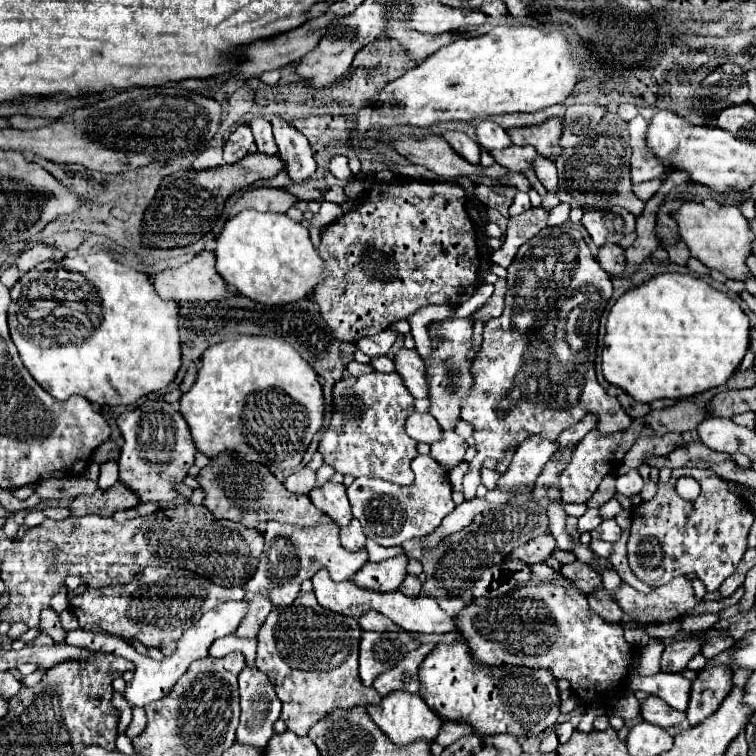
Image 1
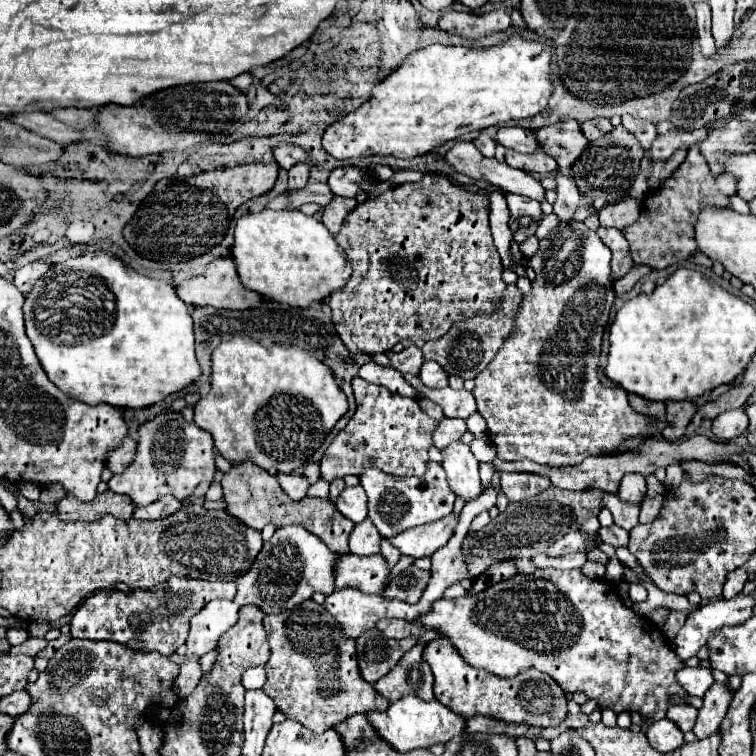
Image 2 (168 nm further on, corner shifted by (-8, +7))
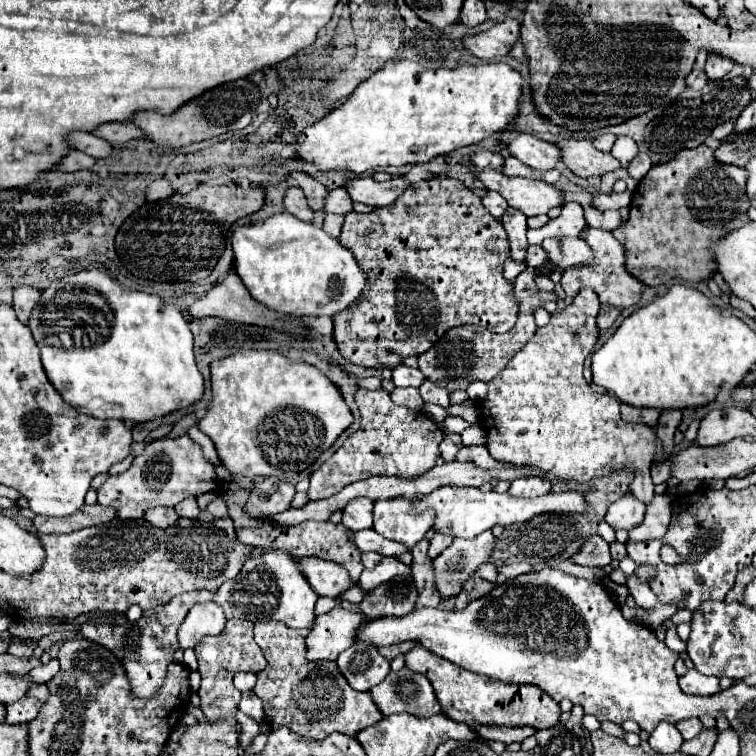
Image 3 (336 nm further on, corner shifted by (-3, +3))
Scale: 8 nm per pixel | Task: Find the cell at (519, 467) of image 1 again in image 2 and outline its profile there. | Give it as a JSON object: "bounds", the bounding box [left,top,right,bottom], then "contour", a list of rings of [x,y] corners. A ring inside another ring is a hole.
{"bounds":[501,474,551,502],"contour":[[[501,474],[501,488],[509,502],[531,498],[551,486],[548,478],[537,474]]]}

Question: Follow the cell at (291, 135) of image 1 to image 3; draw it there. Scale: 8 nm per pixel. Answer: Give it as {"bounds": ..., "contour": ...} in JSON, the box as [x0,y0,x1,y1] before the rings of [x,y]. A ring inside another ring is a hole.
{"bounds":[284,186,314,222],"contour":[[[288,186],[286,196],[284,196],[284,208],[286,208],[286,212],[294,214],[296,218],[300,218],[304,222],[312,222],[314,212],[308,208],[306,198],[298,186]]]}

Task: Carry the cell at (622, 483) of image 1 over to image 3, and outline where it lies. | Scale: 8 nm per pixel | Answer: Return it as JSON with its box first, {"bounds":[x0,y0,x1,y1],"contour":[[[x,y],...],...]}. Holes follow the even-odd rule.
{"bounds":[604,492,646,530],"contour":[[[628,492],[628,494],[624,494],[622,498],[618,498],[616,502],[612,502],[608,506],[608,512],[606,512],[604,520],[612,528],[630,530],[644,520],[644,512],[646,512],[646,504],[640,502],[634,494]]]}

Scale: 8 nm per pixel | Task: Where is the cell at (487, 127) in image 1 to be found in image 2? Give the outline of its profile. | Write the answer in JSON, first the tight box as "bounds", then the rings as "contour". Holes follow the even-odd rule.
{"bounds":[497,126,541,154],"contour":[[[521,126],[501,128],[497,132],[497,142],[501,146],[511,148],[511,150],[521,152],[521,154],[533,154],[533,152],[537,152],[541,148],[539,140],[535,138],[535,132],[527,130],[527,128],[521,128]]]}

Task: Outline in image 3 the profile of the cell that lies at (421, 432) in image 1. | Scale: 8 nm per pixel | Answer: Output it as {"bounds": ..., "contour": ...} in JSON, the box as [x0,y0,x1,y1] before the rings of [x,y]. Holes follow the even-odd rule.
{"bounds":[440,434,462,460],"contour":[[[446,434],[444,440],[440,442],[440,456],[444,460],[454,460],[458,450],[462,448],[462,438],[460,434]]]}

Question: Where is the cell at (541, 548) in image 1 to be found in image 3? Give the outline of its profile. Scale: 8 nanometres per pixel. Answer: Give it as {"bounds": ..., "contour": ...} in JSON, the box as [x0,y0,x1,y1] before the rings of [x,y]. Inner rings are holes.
{"bounds":[572,534,610,566],"contour":[[[598,534],[590,536],[580,548],[578,552],[572,554],[572,562],[580,564],[580,566],[606,566],[610,564],[610,550],[608,550],[608,542],[604,542]]]}

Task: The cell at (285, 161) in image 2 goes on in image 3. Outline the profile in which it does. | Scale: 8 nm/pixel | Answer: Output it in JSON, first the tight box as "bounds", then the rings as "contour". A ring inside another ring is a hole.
{"bounds":[290,172,326,212],"contour":[[[290,172],[290,178],[298,182],[298,186],[304,190],[304,196],[308,200],[308,206],[316,212],[316,210],[322,210],[324,206],[324,198],[326,198],[326,188],[316,180],[312,178],[310,174],[306,172]]]}

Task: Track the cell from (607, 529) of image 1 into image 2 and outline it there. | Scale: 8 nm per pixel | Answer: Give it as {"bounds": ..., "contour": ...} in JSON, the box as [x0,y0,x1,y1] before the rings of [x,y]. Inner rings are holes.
{"bounds":[599,524,629,548],"contour":[[[613,524],[613,526],[609,526],[609,528],[601,528],[601,530],[599,530],[599,536],[603,538],[605,544],[611,544],[611,546],[615,546],[615,548],[627,546],[627,542],[629,542],[629,532],[623,530],[623,528],[619,528],[617,524]]]}

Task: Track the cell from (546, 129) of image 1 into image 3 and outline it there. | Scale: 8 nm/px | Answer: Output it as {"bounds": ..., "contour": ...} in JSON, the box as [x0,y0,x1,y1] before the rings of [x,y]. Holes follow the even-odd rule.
{"bounds":[556,136,620,176],"contour":[[[558,136],[556,146],[560,148],[562,162],[576,176],[600,176],[604,172],[612,172],[620,168],[620,162],[612,154],[604,154],[594,148],[588,138],[574,136]]]}

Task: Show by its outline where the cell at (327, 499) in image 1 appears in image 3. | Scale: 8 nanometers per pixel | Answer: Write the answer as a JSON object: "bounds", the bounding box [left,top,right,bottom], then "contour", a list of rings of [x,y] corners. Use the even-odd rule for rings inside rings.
{"bounds":[342,498,372,532],"contour":[[[354,498],[354,502],[342,510],[342,524],[352,532],[372,528],[372,506],[368,498]]]}

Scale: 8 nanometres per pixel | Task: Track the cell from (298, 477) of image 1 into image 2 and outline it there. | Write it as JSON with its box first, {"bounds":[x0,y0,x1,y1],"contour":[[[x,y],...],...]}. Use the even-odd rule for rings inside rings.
{"bounds":[277,474,309,500],"contour":[[[277,474],[277,480],[283,488],[283,492],[291,498],[291,500],[303,500],[309,488],[309,482],[305,476],[301,474]]]}

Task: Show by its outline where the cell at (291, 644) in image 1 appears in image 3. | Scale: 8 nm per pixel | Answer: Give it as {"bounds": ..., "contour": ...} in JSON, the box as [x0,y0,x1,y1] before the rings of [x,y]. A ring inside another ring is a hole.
{"bounds":[254,622,382,740],"contour":[[[258,622],[254,626],[256,644],[262,648],[266,660],[268,660],[266,668],[256,674],[258,682],[254,686],[254,692],[264,702],[266,722],[270,724],[270,728],[288,726],[292,732],[296,732],[300,736],[310,736],[310,738],[322,740],[332,732],[356,736],[358,730],[364,730],[364,728],[380,722],[382,712],[376,708],[370,694],[368,692],[356,692],[346,682],[346,678],[338,670],[336,662],[306,662],[306,634],[308,632],[310,632],[310,628],[296,630],[296,628],[286,626],[284,622]]]}

